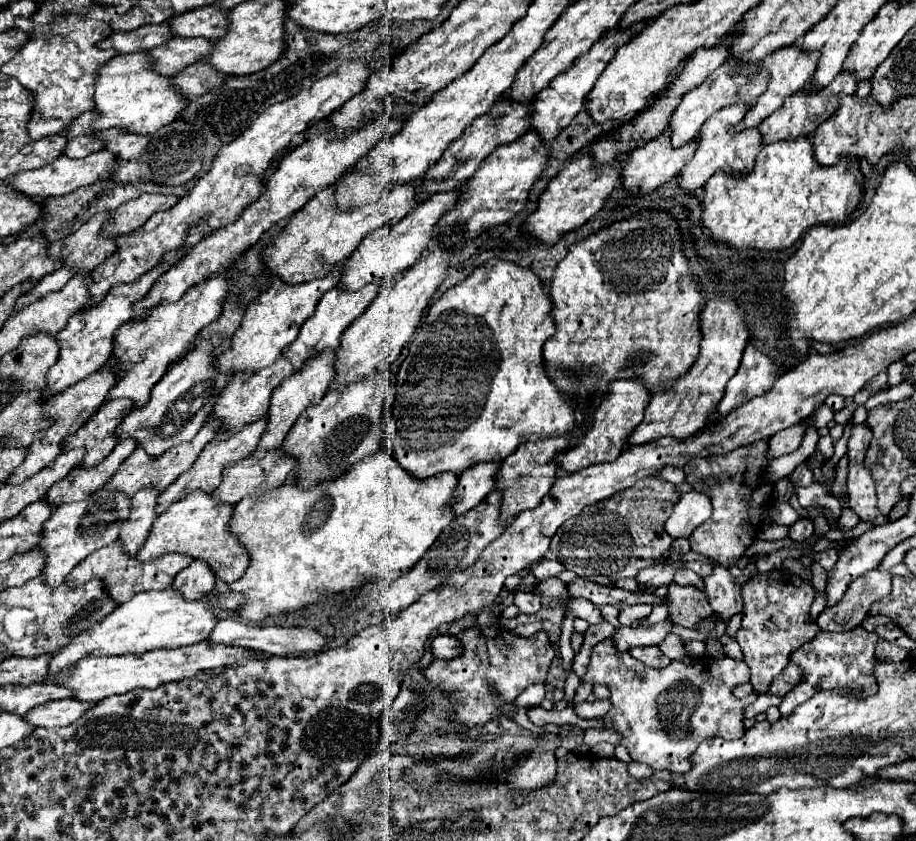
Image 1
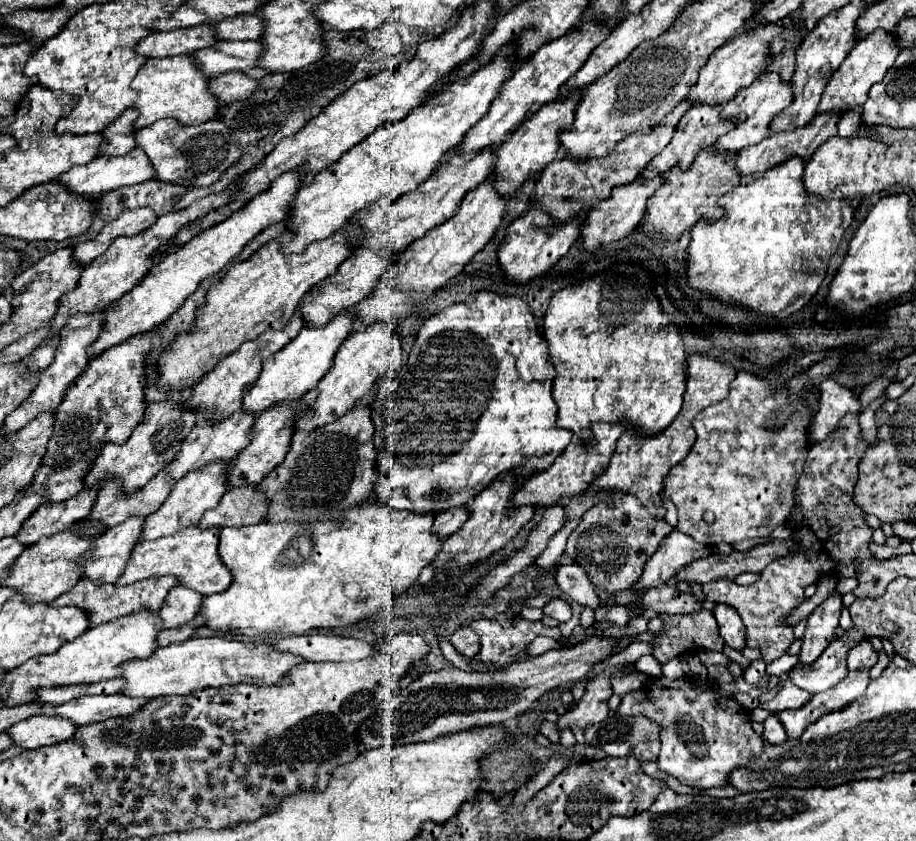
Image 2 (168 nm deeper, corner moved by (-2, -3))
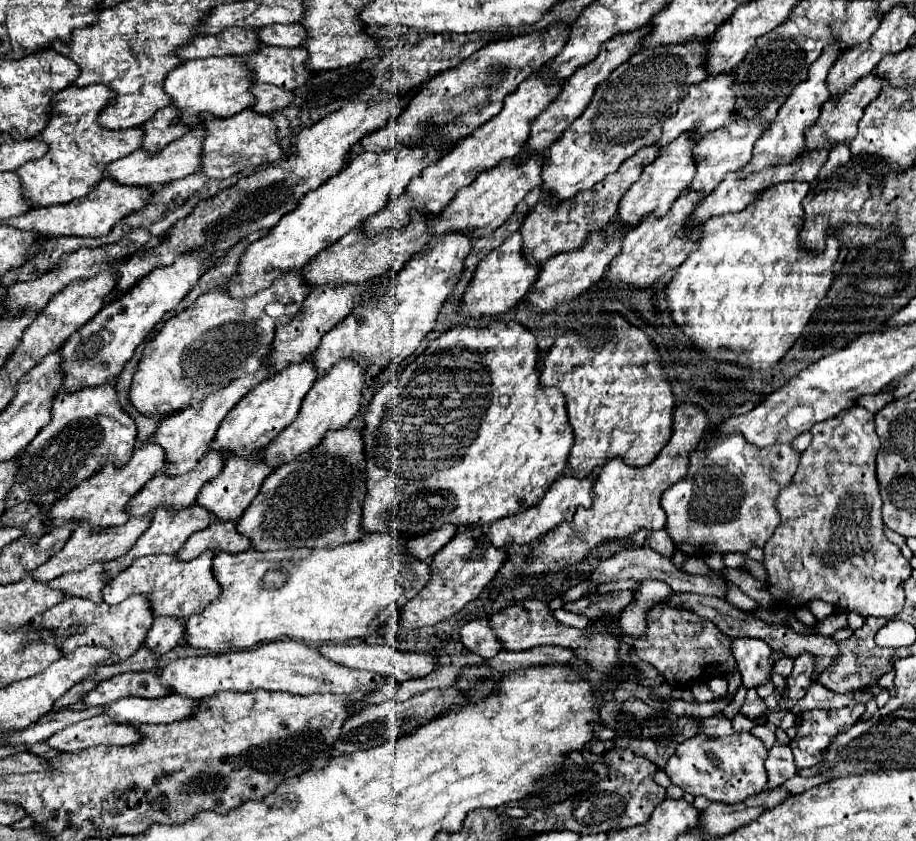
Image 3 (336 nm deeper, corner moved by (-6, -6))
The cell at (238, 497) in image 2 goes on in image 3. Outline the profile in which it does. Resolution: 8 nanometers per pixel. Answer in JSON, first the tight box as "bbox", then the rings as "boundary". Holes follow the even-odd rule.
{"bbox":[179,519,251,559],"boundary":[[[215,519],[207,529],[193,533],[183,549],[179,549],[179,559],[193,559],[203,553],[207,547],[213,551],[231,551],[239,553],[251,547],[251,541],[237,531],[237,521]]]}

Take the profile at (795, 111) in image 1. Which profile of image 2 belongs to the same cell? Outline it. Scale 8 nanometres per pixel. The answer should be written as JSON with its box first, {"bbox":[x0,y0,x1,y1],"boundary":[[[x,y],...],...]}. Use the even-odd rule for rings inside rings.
{"bbox":[737,114,839,176],"boundary":[[[817,114],[807,126],[797,128],[793,132],[779,132],[779,134],[771,134],[765,140],[761,140],[759,144],[751,146],[751,148],[743,148],[743,152],[737,154],[737,172],[741,176],[745,174],[755,174],[755,172],[765,172],[769,168],[775,168],[775,164],[781,164],[783,160],[789,160],[791,156],[799,156],[803,162],[807,162],[815,148],[819,148],[823,142],[827,142],[831,136],[837,134],[837,122],[839,122],[839,114]]]}

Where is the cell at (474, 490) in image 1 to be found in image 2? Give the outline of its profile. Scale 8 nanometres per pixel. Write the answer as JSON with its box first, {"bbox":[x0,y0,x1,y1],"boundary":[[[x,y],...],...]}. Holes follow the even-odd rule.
{"bbox":[433,508,469,538],"boundary":[[[457,508],[457,510],[441,512],[439,516],[435,516],[433,532],[435,532],[439,538],[447,538],[447,536],[451,536],[451,532],[457,532],[467,518],[469,518],[467,508]]]}

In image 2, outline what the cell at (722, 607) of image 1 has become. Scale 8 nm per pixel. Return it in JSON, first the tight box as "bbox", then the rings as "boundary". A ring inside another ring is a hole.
{"bbox":[713,604,747,652],"boundary":[[[717,604],[713,610],[717,622],[719,622],[719,632],[725,640],[727,646],[731,646],[733,650],[741,652],[747,646],[745,640],[745,624],[739,618],[739,614],[735,612],[735,608],[727,606],[727,604]]]}

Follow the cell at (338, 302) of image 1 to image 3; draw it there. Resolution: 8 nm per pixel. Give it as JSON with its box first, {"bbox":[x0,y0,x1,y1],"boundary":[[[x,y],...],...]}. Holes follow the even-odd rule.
{"bbox":[211,357,317,455],"boundary":[[[311,357],[303,359],[301,363],[289,363],[285,369],[281,369],[279,373],[275,373],[273,377],[267,377],[265,381],[261,381],[259,385],[255,385],[227,415],[227,419],[223,419],[223,423],[219,425],[219,435],[215,435],[215,443],[211,443],[211,449],[215,447],[227,447],[227,453],[237,453],[237,455],[251,455],[251,451],[261,451],[267,443],[271,443],[299,413],[303,397],[307,395],[307,391],[313,387],[317,379],[317,367],[311,361]]]}

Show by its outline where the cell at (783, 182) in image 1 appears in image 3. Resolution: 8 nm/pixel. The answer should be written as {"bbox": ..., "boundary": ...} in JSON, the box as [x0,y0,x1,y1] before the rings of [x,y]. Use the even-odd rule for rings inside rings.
{"bbox":[667,181,839,369],"boundary":[[[803,181],[779,183],[761,191],[743,211],[707,219],[701,225],[699,249],[677,267],[677,273],[667,285],[667,301],[673,321],[683,327],[685,335],[699,349],[707,351],[714,359],[736,362],[738,354],[734,351],[747,351],[751,359],[749,363],[755,369],[771,367],[795,343],[819,301],[827,295],[833,281],[833,265],[839,257],[839,239],[829,235],[825,239],[825,251],[821,253],[803,247],[799,239],[803,227],[801,201],[807,191],[809,183]]]}

